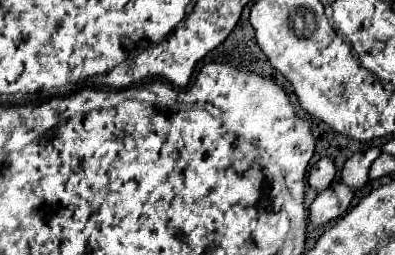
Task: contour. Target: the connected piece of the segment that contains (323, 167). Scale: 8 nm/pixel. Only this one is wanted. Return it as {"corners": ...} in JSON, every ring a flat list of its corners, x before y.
{"corners":[[320,158,308,172,308,186,314,190,326,190,336,176,336,166,332,158]]}

